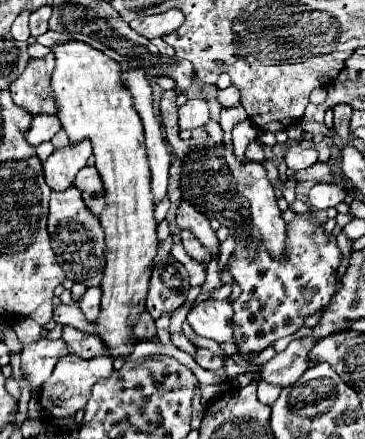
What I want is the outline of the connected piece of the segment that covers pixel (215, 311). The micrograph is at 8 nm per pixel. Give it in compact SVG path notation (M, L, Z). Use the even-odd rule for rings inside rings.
M206 299L192 307L188 323L194 333L216 343L234 343L232 337L232 303L226 299Z

